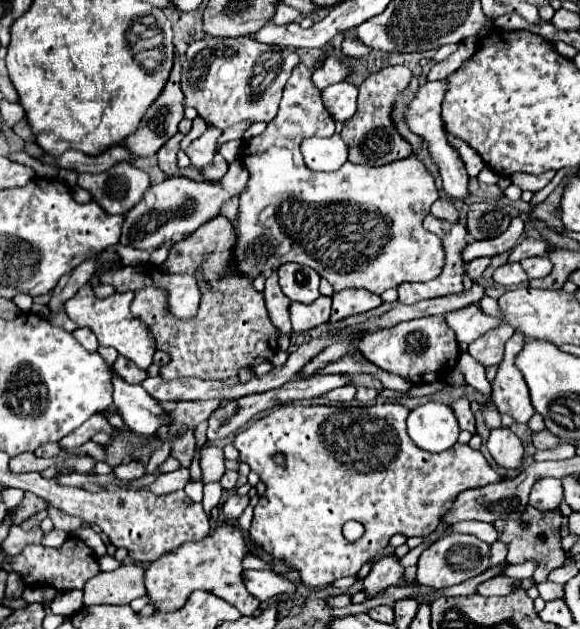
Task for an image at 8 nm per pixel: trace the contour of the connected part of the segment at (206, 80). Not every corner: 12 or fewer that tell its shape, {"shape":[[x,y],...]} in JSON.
{"shape":[[205,36],[181,90],[219,130],[271,122],[299,56],[249,36]]}

